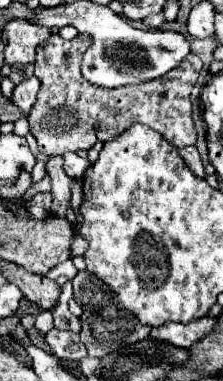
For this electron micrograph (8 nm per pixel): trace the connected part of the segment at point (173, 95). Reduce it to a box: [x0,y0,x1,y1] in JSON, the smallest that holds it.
[29,34,203,156]

